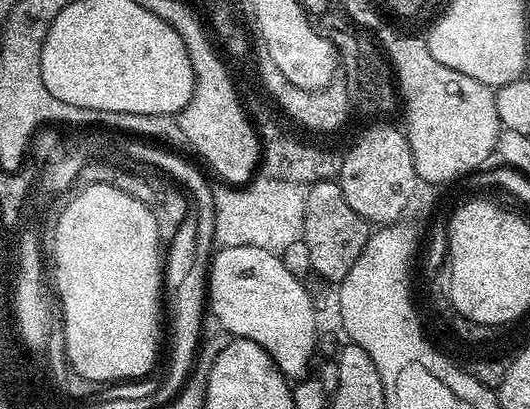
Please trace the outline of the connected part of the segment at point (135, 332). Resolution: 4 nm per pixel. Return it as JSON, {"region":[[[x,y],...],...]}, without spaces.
{"region":[[[97,182],[78,191],[69,203],[64,203],[60,211],[51,253],[52,265],[53,262],[57,265],[53,274],[57,277],[57,294],[61,297],[61,314],[65,317],[65,355],[75,372],[85,377],[88,382],[110,384],[120,383],[122,380],[144,379],[150,373],[148,370],[157,362],[157,317],[161,314],[161,290],[163,291],[163,250],[157,241],[155,216],[139,200],[119,188],[108,186],[105,182]]]}

